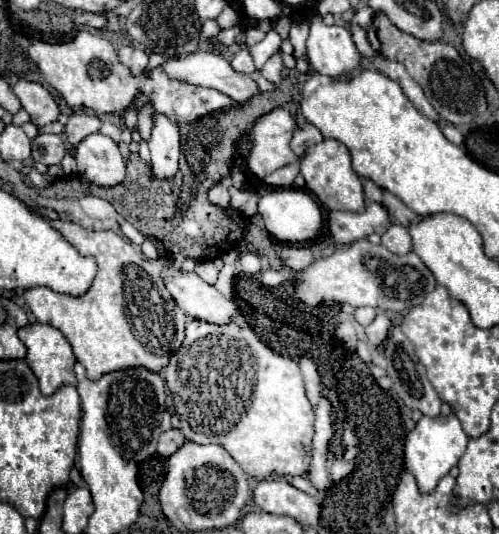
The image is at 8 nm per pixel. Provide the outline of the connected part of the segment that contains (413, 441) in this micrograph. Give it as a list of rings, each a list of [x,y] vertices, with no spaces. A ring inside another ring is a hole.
[[[454,411],[450,415],[422,417],[416,423],[404,447],[404,459],[406,459],[406,469],[414,473],[420,491],[430,493],[436,487],[436,483],[444,475],[448,475],[448,471],[458,463],[458,459],[466,451],[466,443],[468,443],[468,435],[462,431],[462,425]]]

